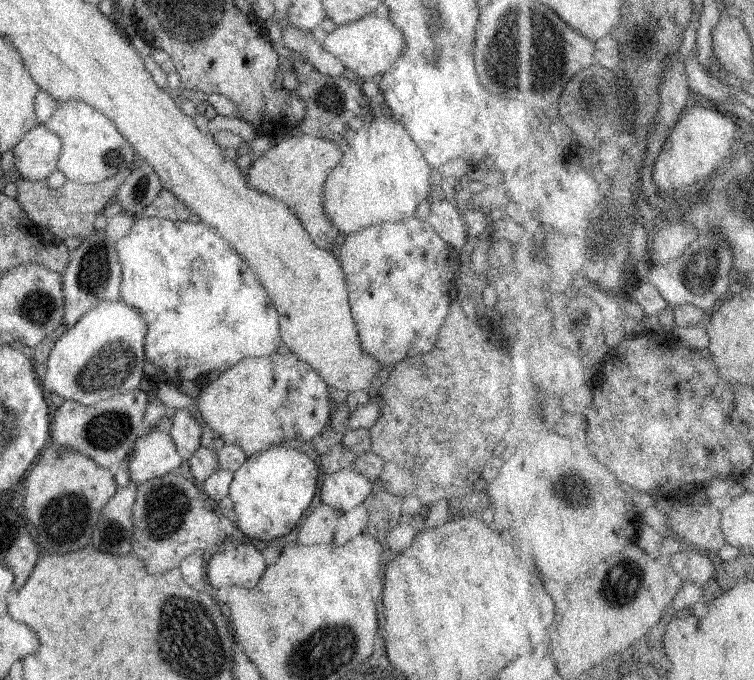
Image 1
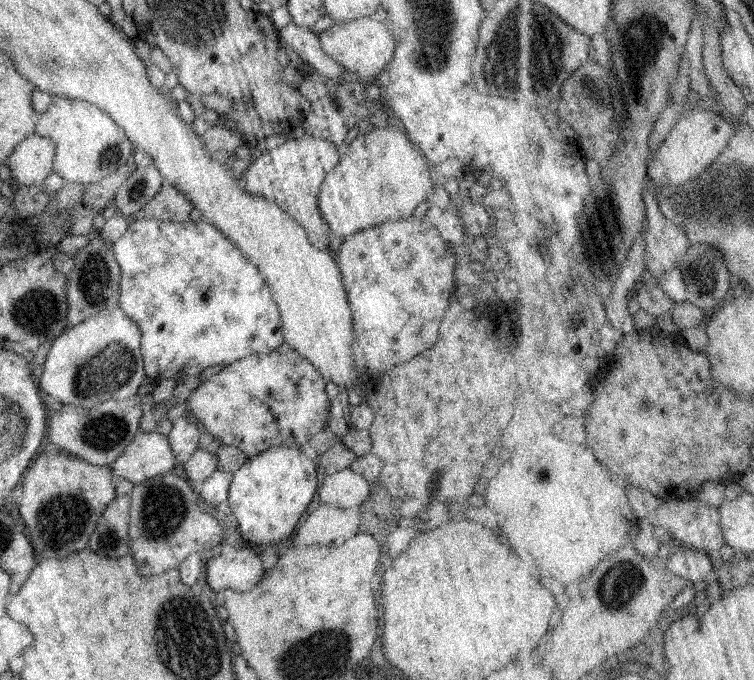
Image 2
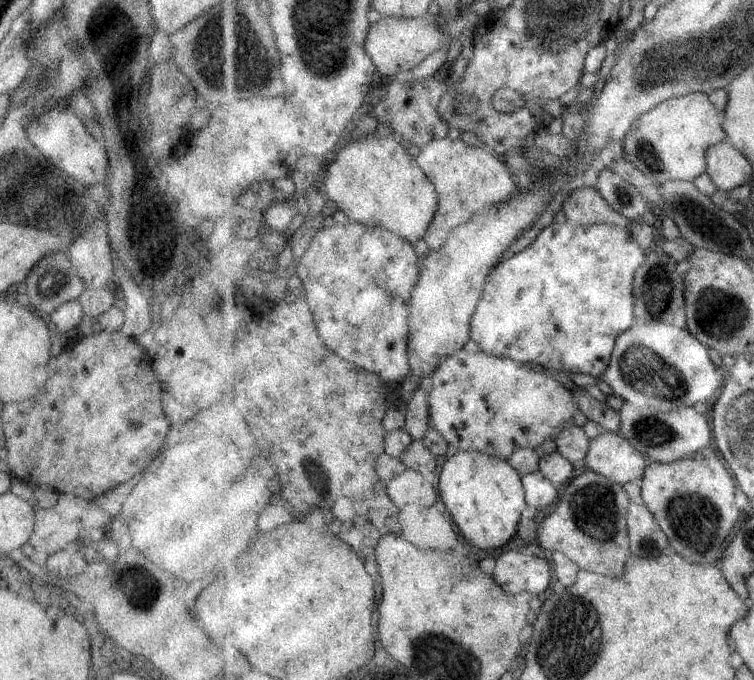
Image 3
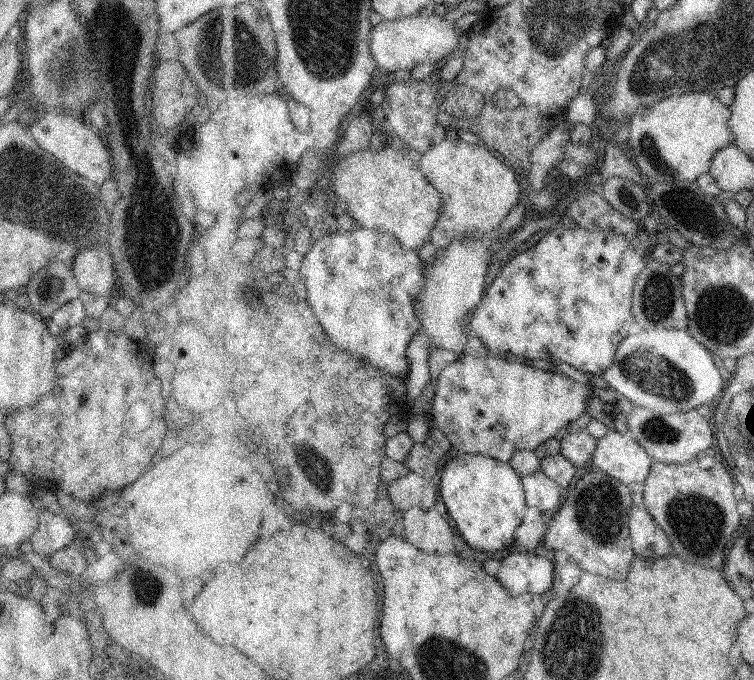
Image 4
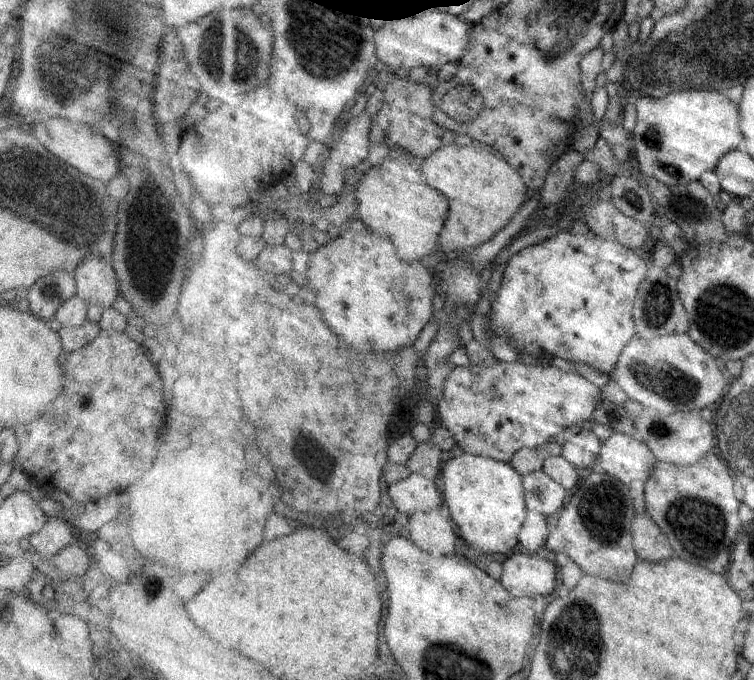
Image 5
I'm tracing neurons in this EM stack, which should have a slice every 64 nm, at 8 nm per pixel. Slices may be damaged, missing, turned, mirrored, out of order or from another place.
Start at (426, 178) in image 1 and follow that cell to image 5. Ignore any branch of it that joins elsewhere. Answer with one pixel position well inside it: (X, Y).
(394, 199)

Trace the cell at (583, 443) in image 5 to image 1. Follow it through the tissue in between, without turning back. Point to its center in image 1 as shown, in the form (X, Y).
(183, 429)

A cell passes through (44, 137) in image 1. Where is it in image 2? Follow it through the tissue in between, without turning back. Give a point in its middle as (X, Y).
(30, 162)

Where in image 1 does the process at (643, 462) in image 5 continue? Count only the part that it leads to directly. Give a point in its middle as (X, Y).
(152, 455)

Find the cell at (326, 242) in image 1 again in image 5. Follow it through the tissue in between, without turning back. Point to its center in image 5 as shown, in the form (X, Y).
(485, 192)

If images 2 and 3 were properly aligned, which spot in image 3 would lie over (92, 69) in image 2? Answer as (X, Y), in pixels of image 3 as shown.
(661, 69)

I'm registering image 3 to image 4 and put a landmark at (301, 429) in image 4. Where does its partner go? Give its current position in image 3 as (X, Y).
(301, 429)

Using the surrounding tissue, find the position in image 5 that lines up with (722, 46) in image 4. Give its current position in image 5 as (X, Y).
(722, 46)

